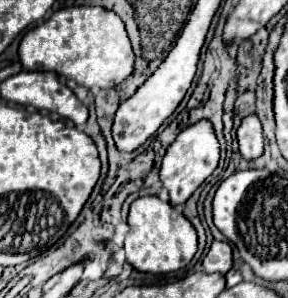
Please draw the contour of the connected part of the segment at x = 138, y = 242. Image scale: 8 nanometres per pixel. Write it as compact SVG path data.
M139 197L133 201L129 209L129 227L125 237L127 263L141 273L165 275L185 269L197 251L197 233L193 225L159 197Z

